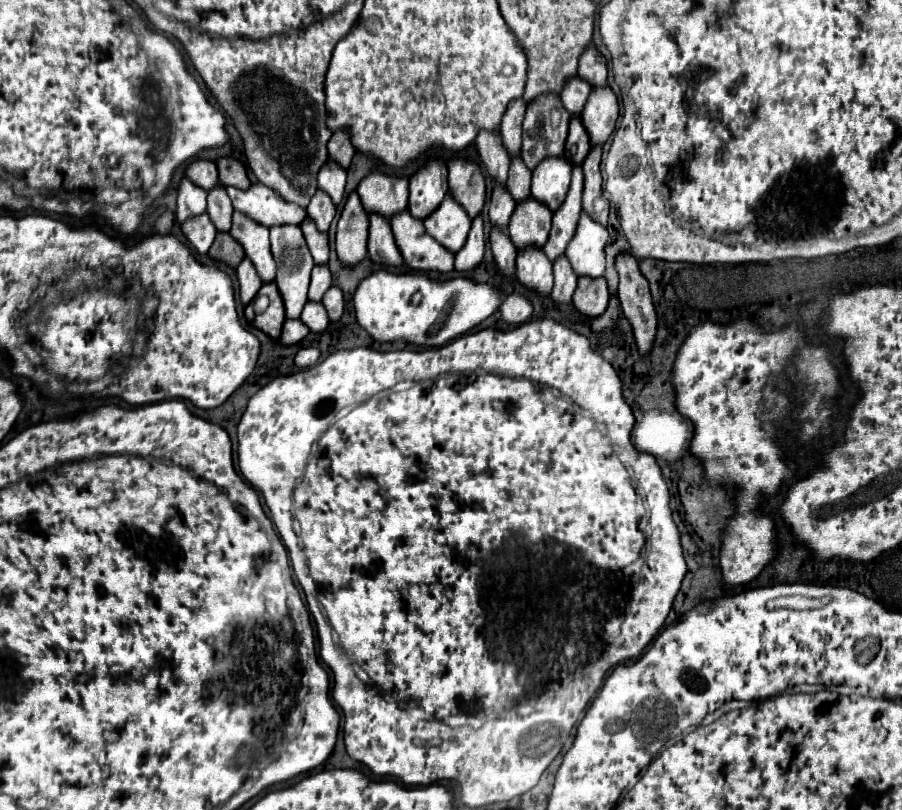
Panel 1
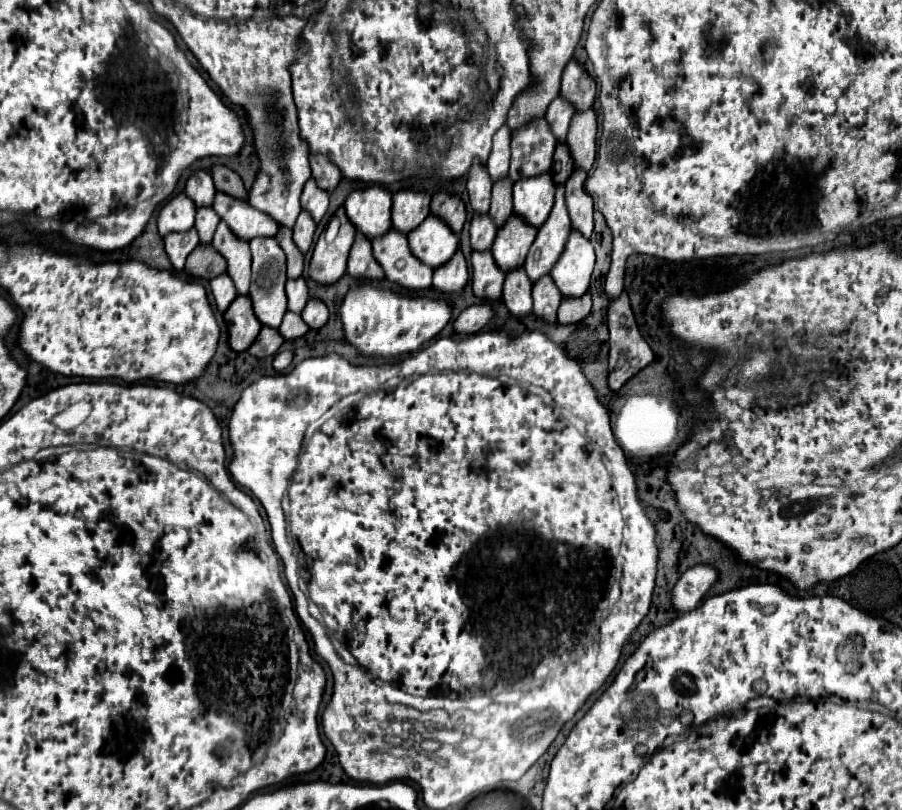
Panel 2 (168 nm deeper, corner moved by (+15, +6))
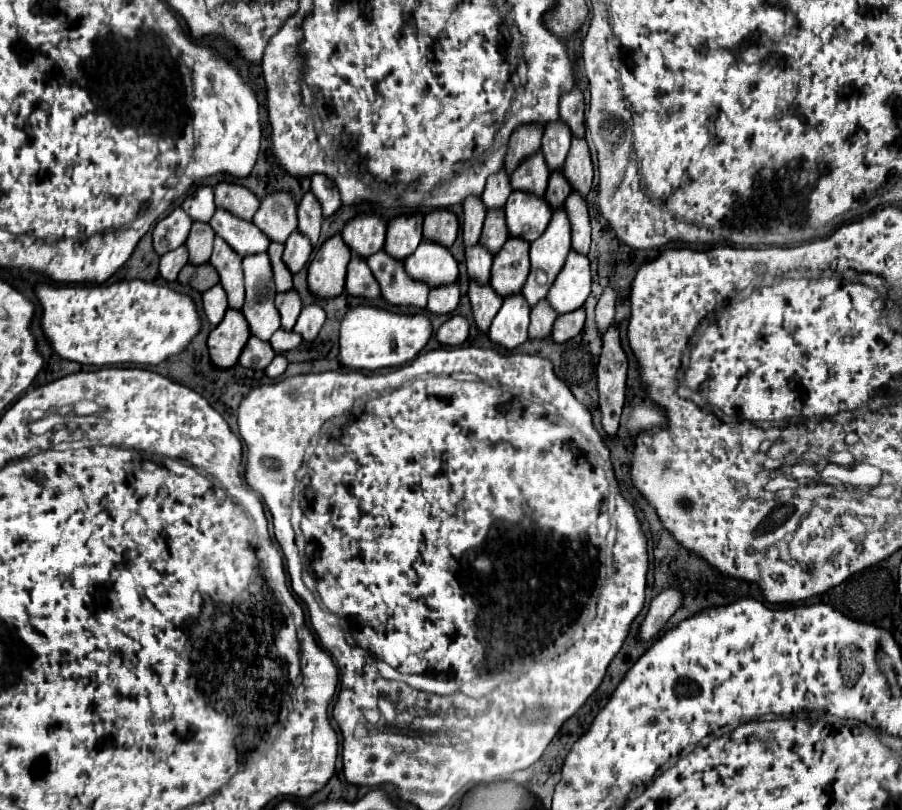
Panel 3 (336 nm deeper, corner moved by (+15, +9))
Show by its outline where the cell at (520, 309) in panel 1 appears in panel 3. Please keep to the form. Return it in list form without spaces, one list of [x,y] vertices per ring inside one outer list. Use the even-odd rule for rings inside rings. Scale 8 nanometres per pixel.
[[[451,317],[437,329],[435,339],[443,347],[459,347],[467,339],[467,335],[469,335],[469,323],[463,317]]]

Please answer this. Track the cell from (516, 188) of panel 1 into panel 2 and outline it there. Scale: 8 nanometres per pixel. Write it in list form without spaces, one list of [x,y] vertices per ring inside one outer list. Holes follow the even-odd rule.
[[[501,178],[493,184],[489,214],[497,226],[501,226],[509,218],[509,214],[513,214],[513,182],[509,178]]]

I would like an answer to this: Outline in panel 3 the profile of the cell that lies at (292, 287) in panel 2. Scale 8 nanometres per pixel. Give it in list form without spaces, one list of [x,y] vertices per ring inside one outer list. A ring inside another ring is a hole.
[[[291,289],[285,295],[277,295],[275,297],[275,307],[281,315],[281,329],[291,331],[299,313],[301,313],[301,299],[299,299],[297,291]]]

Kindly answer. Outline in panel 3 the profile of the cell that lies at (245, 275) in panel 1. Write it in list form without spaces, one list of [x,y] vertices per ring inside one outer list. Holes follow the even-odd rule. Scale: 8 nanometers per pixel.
[[[221,285],[211,287],[209,291],[203,293],[203,311],[207,321],[215,327],[221,323],[225,311],[227,311],[227,303],[225,303],[225,291]]]

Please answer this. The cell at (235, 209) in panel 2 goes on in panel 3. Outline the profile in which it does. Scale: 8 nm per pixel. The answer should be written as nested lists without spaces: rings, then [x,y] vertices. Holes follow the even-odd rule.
[[[217,209],[209,225],[213,227],[215,235],[219,235],[239,257],[265,253],[269,247],[269,239],[265,239],[265,235],[261,235],[253,223],[245,223],[243,219],[229,215],[229,211]]]

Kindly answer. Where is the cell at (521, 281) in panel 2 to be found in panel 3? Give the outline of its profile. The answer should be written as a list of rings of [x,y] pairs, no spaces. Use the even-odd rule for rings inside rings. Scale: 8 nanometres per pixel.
[[[519,293],[505,297],[503,307],[495,315],[487,335],[495,345],[503,349],[515,349],[529,339],[527,327],[529,327],[529,305],[525,303],[525,297]]]

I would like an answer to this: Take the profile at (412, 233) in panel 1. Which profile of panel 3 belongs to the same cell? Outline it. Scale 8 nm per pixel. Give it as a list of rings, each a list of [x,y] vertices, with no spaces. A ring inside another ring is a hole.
[[[379,251],[377,255],[371,255],[367,263],[381,287],[383,299],[389,305],[425,309],[429,287],[425,287],[425,283],[417,283],[415,279],[409,279],[405,275],[401,261],[391,259],[385,251]]]

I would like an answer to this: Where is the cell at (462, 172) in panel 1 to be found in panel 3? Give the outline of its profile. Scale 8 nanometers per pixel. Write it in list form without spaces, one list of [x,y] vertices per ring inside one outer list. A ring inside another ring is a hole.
[[[437,209],[425,217],[423,223],[423,239],[439,243],[443,247],[451,247],[457,239],[459,223],[451,211]]]

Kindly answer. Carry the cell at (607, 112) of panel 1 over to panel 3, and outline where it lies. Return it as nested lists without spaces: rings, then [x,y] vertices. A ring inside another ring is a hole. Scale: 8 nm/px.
[[[575,139],[571,143],[571,151],[563,165],[563,177],[569,181],[573,191],[577,191],[581,197],[589,195],[591,181],[593,181],[593,165],[585,139]]]

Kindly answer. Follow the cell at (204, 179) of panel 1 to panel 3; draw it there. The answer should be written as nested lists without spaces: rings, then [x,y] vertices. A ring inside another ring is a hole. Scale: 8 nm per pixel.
[[[199,187],[193,195],[189,195],[185,199],[185,203],[181,207],[193,221],[209,223],[215,209],[217,209],[213,203],[213,189],[211,187]]]

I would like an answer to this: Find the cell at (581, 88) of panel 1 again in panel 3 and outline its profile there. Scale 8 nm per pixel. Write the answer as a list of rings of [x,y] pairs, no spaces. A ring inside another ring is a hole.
[[[549,123],[549,127],[545,127],[543,133],[543,145],[541,145],[541,153],[545,157],[545,163],[549,167],[549,171],[559,171],[563,167],[563,161],[567,157],[567,151],[571,147],[571,135],[569,131],[565,131],[565,127],[561,127],[561,123]]]

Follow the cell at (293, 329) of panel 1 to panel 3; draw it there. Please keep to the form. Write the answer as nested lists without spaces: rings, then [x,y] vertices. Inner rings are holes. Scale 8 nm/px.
[[[251,337],[239,357],[239,365],[259,371],[259,369],[265,369],[273,361],[273,357],[275,357],[275,353],[269,347],[269,343],[261,343],[261,339]]]

